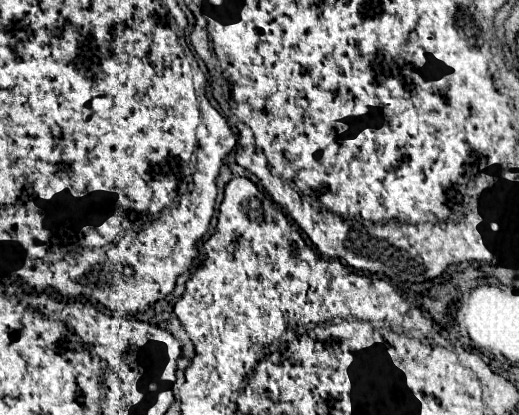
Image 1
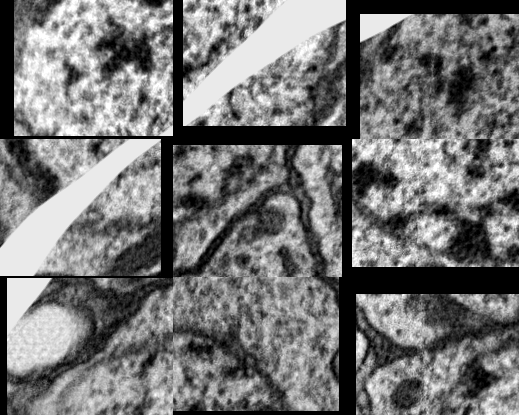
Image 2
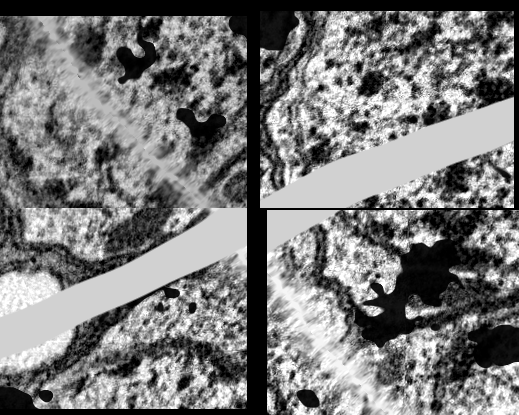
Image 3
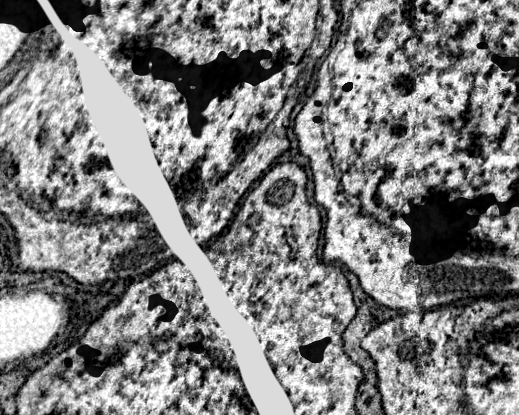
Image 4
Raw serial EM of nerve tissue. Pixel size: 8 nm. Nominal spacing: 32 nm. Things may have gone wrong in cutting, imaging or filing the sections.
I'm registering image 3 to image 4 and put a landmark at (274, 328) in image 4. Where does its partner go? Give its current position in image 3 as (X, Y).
(282, 360)

